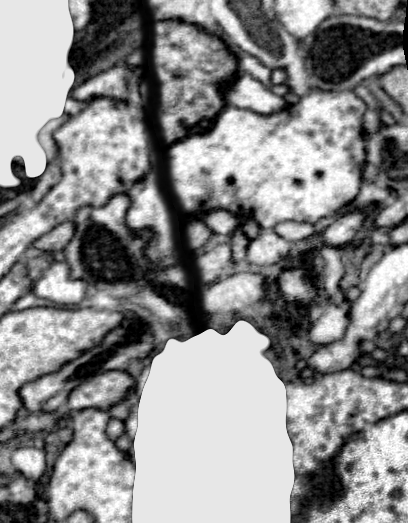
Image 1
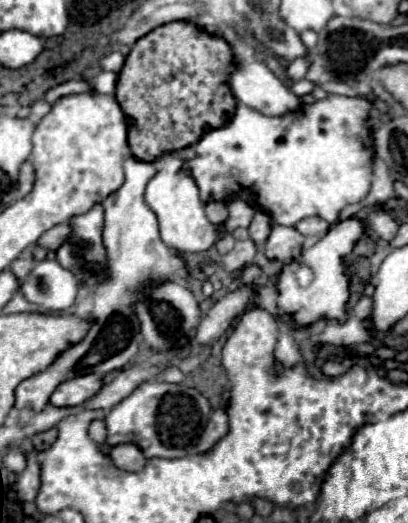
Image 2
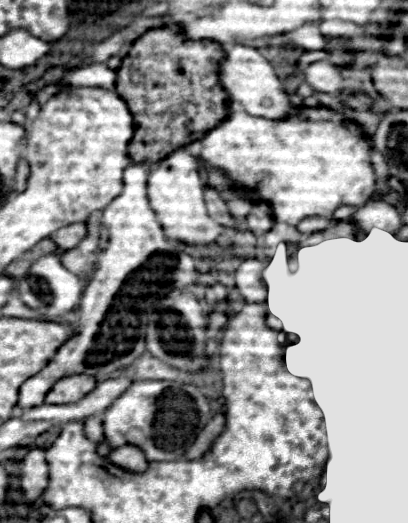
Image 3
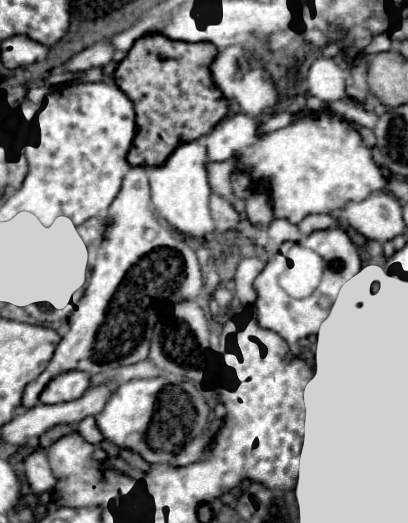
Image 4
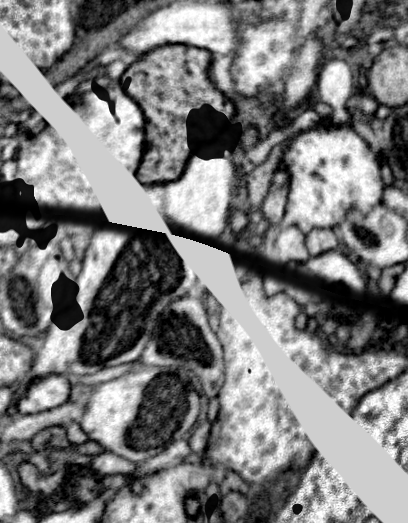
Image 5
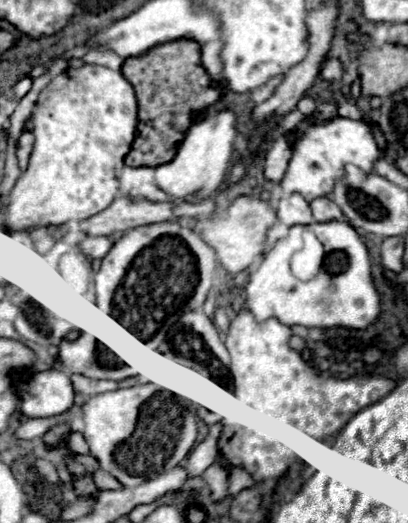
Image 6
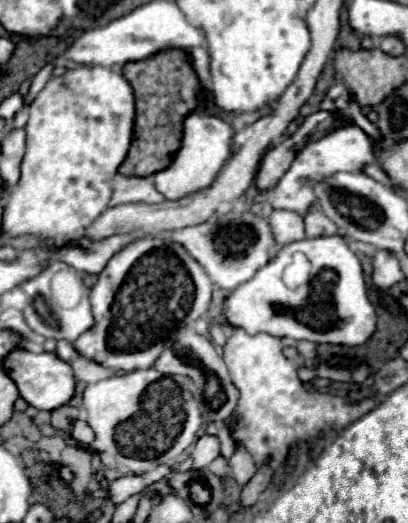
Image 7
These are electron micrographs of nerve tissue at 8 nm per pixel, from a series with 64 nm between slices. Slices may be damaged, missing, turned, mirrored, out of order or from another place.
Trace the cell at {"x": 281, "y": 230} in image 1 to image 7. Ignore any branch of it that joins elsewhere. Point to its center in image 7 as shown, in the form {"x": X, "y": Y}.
{"x": 318, "y": 224}

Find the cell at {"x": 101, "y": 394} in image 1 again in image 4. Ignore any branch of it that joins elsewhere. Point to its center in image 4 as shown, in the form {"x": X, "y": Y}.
{"x": 66, "y": 388}

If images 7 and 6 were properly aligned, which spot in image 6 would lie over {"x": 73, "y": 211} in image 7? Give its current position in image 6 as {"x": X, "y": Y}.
{"x": 81, "y": 198}

